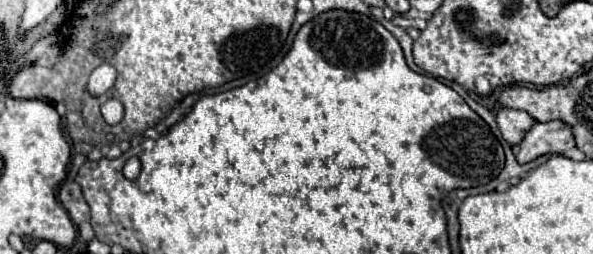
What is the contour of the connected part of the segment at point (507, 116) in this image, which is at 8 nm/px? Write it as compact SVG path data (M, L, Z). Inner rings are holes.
M501 108L495 118L497 118L497 126L499 126L503 138L511 146L517 146L523 140L527 128L531 128L535 124L535 120L527 112L511 110L511 108Z

